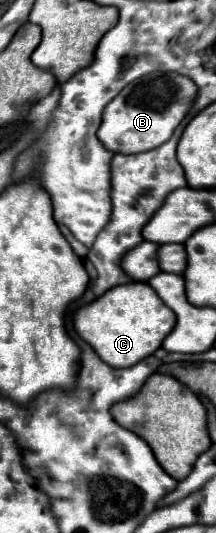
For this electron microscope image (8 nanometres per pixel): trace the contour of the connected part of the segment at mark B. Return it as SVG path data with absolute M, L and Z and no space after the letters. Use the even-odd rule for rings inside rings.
M152 72L132 82L104 108L98 138L108 150L118 154L136 154L148 152L150 148L158 148L172 136L176 126L184 120L196 96L198 88L188 76L176 72Z

